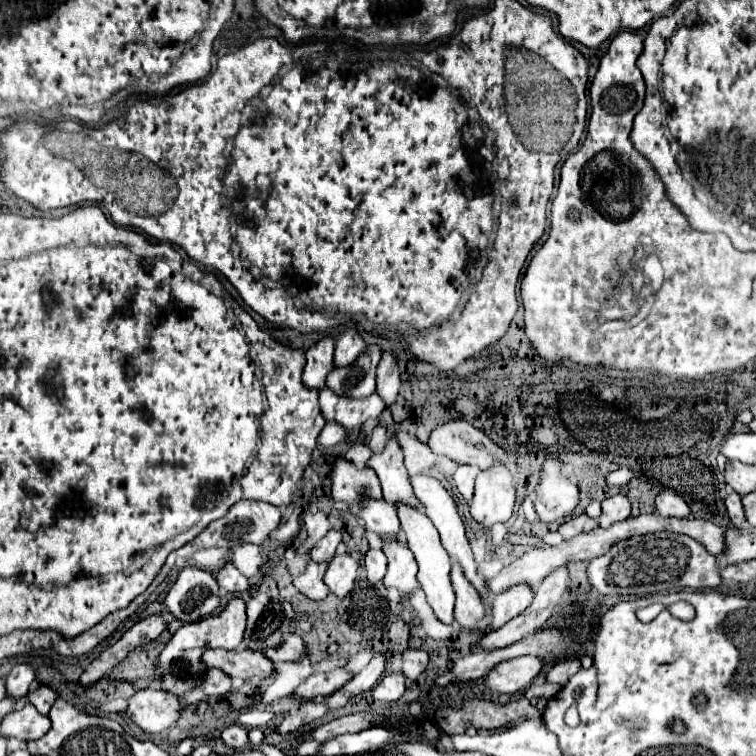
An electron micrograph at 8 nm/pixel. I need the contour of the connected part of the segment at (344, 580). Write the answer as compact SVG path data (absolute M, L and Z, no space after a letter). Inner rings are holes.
M337 553L327 571L325 571L325 585L339 597L345 597L351 589L353 589L353 583L355 583L355 577L357 577L357 569L359 569L359 563L353 555L349 553Z

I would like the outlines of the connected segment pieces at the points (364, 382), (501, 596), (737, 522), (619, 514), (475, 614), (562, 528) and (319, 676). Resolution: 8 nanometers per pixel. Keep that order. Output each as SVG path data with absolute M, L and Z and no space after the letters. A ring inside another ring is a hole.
M367 345L363 355L359 355L347 367L335 367L327 375L327 387L339 395L363 397L375 391L375 371L381 361L379 345Z
M517 583L497 593L493 597L493 607L491 607L493 613L491 629L503 627L511 617L517 617L521 611L525 611L531 601L533 601L533 587L529 587L527 583Z
M739 493L727 495L725 507L727 507L727 515L729 515L731 523L735 527L743 527L745 525L745 515L743 515L743 505L741 505L741 495Z
M613 495L609 499L603 501L603 513L599 517L599 525L603 529L611 527L613 523L619 523L619 521L625 521L631 513L631 505L629 505L629 499L625 495Z
M455 563L451 569L451 583L457 593L457 603L455 603L455 621L465 627L465 629L475 629L479 621L485 619L485 607L479 599L479 593L467 583L463 577L461 567Z
M581 513L577 517L567 517L561 525L559 525L559 533L563 539L571 539L579 533L585 533L585 531L591 531L597 527L597 521L591 519L587 513Z
M335 667L327 673L315 673L311 675L303 685L297 687L295 693L299 693L305 699L319 699L333 695L337 689L341 689L347 681L351 681L353 673L347 667Z

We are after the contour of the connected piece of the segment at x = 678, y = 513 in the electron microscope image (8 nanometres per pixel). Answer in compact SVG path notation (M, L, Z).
M661 489L655 497L655 507L661 517L689 517L691 515L687 503L673 489Z

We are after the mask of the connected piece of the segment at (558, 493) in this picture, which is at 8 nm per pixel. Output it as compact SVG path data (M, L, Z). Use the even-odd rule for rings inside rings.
M547 457L541 467L541 479L535 497L535 511L541 521L551 523L573 513L579 501L579 489L563 473L561 459Z

